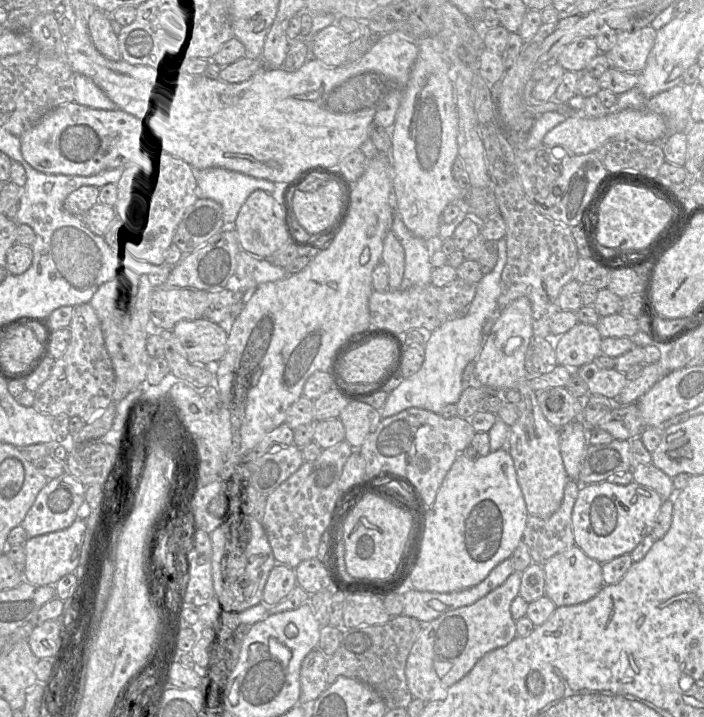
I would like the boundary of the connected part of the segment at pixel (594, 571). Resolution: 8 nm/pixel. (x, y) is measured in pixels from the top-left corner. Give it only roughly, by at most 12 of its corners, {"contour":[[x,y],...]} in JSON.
{"contour":[[578,546],[544,564],[545,596],[556,607],[595,597],[602,564]]}

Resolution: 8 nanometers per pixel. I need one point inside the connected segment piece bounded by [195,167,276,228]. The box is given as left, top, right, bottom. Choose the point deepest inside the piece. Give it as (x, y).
(230, 189)

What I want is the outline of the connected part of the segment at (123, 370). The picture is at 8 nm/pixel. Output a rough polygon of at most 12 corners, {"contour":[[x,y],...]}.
{"contour":[[121,273],[89,304],[115,373],[113,402],[146,380],[156,274]]}

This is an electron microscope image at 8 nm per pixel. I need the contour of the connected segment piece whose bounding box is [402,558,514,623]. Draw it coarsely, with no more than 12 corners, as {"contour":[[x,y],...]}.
{"contour":[[511,558],[475,586],[403,591],[403,615],[429,623],[470,605],[514,572]]}

